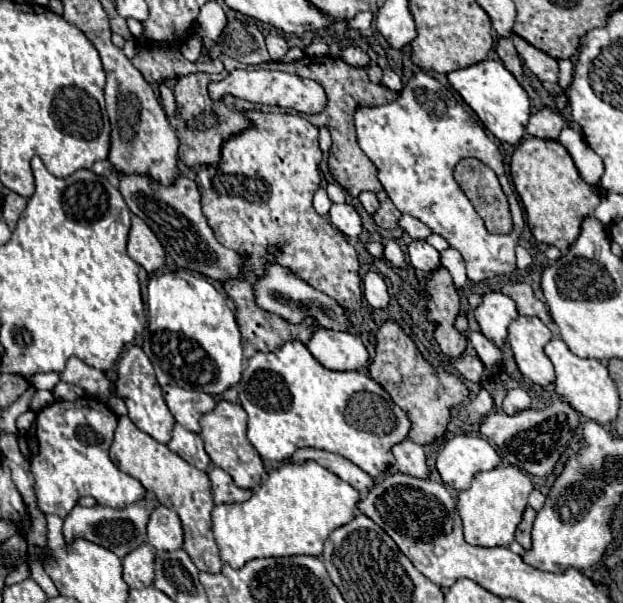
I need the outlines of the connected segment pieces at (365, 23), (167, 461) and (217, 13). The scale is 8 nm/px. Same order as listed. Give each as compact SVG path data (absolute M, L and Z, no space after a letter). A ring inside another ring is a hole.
M362 11L354 19L348 21L348 27L352 27L352 29L368 29L370 23L372 23L372 13L370 11Z
M120 415L118 419L114 441L110 445L110 459L116 463L116 467L136 477L148 491L152 491L162 501L162 505L172 507L180 515L184 527L186 553L190 555L190 559L200 571L218 573L222 569L222 559L218 555L218 545L214 541L212 523L210 523L214 501L210 495L208 475L188 465L180 455L172 453L164 443L158 443L148 433L140 431L126 415Z
M208 1L204 7L202 7L202 13L198 15L196 19L196 25L198 25L198 33L206 39L212 39L216 41L226 25L226 13L224 9L218 5L218 1Z

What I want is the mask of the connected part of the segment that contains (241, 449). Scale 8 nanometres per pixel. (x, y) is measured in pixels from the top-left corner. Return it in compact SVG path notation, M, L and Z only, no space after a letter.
M220 401L210 413L204 413L200 419L202 427L202 439L208 457L212 459L214 465L220 465L224 471L228 471L234 479L234 483L242 489L254 489L260 485L262 475L266 473L262 459L254 445L246 437L246 411L240 403L230 403L230 401Z

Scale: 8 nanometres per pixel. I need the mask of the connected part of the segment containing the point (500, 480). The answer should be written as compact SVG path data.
M512 465L496 467L492 471L474 475L470 489L458 493L458 505L456 505L464 525L466 543L480 547L510 547L510 543L514 541L514 531L522 521L526 499L532 489L534 485L530 477Z

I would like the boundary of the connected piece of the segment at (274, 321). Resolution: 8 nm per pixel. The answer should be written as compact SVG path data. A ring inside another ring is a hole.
M240 269L238 277L234 279L226 279L222 285L224 285L224 291L226 295L234 301L236 305L236 321L238 321L238 327L240 327L240 333L242 333L242 341L250 343L256 351L262 351L262 353L274 353L278 351L286 341L310 341L310 337L314 335L314 331L318 329L318 323L312 319L312 317L306 317L304 321L300 323L290 323L270 311L264 311L258 303L256 303L256 297L250 297L250 287L256 285L258 277L262 275L264 269Z

